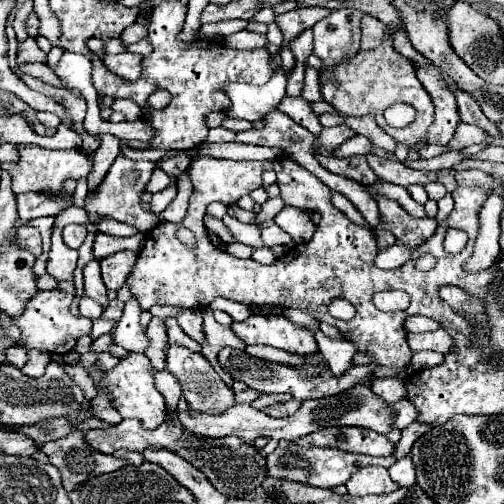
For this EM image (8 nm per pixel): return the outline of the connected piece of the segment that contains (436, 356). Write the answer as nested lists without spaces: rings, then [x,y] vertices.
[[[421,351],[421,353],[413,353],[413,359],[411,359],[411,369],[413,371],[421,371],[425,367],[435,367],[443,363],[443,355],[441,353],[435,353],[435,351]]]

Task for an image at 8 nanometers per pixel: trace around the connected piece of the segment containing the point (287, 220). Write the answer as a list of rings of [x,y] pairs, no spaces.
[[[283,207],[281,213],[275,217],[275,223],[291,237],[295,237],[295,243],[303,243],[305,239],[311,239],[311,235],[315,233],[315,225],[311,223],[309,213],[305,221],[305,211],[297,207]]]

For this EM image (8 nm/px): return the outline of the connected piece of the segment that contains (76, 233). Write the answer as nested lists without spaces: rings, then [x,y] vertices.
[[[67,225],[63,227],[63,243],[69,247],[69,249],[79,249],[79,241],[85,241],[87,237],[87,229],[85,225]]]

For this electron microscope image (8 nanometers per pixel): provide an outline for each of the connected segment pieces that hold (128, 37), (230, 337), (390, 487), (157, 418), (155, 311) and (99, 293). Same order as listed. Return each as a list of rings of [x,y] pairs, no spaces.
[[[135,23],[133,27],[127,27],[125,33],[123,33],[125,45],[131,45],[131,43],[135,43],[139,39],[145,39],[145,37],[147,37],[147,27],[145,25],[139,25],[139,23]]]
[[[207,307],[207,325],[203,327],[203,331],[207,335],[207,339],[203,343],[203,357],[213,365],[213,369],[219,373],[219,377],[223,379],[223,383],[227,387],[231,387],[233,385],[233,379],[231,379],[231,375],[227,375],[221,369],[221,365],[217,361],[217,353],[223,347],[245,347],[245,343],[231,331],[231,327],[217,323],[215,317],[213,317],[213,311],[209,307]]]
[[[363,467],[351,475],[351,479],[345,483],[349,489],[349,495],[369,495],[369,493],[391,493],[397,491],[401,485],[397,485],[393,479],[389,479],[389,471],[383,467]]]
[[[127,353],[119,361],[119,365],[115,369],[111,369],[111,371],[105,373],[105,377],[101,381],[101,389],[107,391],[107,395],[111,397],[111,403],[117,407],[117,411],[121,413],[121,417],[123,419],[125,417],[135,417],[147,429],[155,429],[155,427],[159,427],[167,419],[165,399],[155,389],[151,369],[153,369],[153,365],[151,365],[151,361],[145,355],[141,355],[141,353]]]
[[[155,305],[148,310],[152,316],[159,317],[159,318],[166,318],[166,317],[177,317],[183,309],[181,307],[174,307],[174,306],[160,306]]]
[[[99,273],[99,279],[89,279],[89,277],[93,277],[93,275],[87,275],[83,295],[85,295],[85,297],[91,297],[91,299],[103,303],[103,307],[107,307],[109,299],[107,299],[107,295],[105,295],[105,283],[103,283],[103,279],[101,279],[101,273]]]

